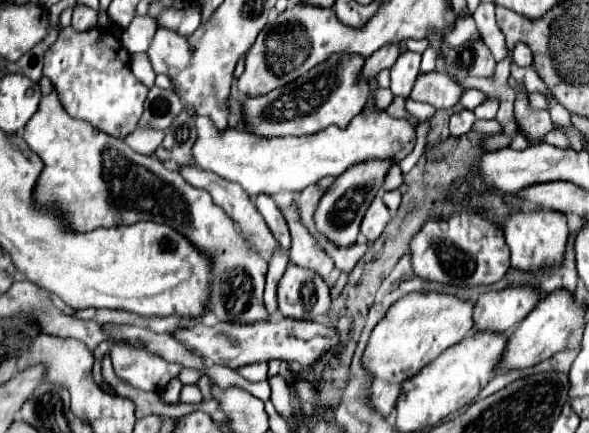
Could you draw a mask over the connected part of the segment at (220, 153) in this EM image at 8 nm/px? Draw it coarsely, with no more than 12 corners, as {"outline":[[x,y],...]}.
{"outline":[[371,103],[309,137],[219,131],[193,161],[247,195],[303,191],[355,163],[399,163],[417,127]]}

